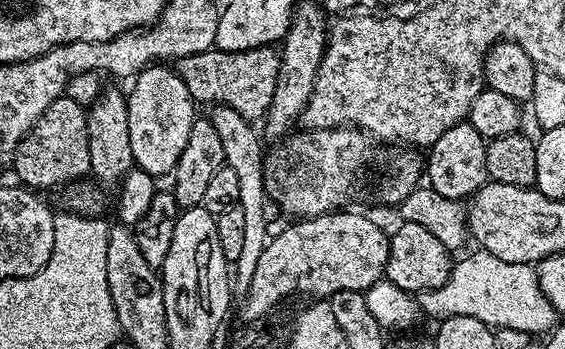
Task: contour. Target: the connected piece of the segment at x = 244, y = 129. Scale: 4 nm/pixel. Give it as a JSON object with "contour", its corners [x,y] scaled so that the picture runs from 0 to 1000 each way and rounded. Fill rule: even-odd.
{"contour":[[[386,301],[372,309],[370,338],[377,370],[384,370],[384,384],[391,401],[391,418],[398,427],[396,470],[405,484],[419,496],[419,510],[427,527],[427,553],[419,590],[434,607],[434,693],[427,713],[427,736],[412,756],[412,834],[418,848],[428,851],[441,828],[441,805],[448,805],[448,782],[455,771],[455,745],[469,713],[476,682],[473,662],[473,593],[476,573],[469,542],[469,507],[465,504],[467,436],[458,436],[458,387],[450,375],[446,344],[427,335],[409,307],[391,307]]]}

